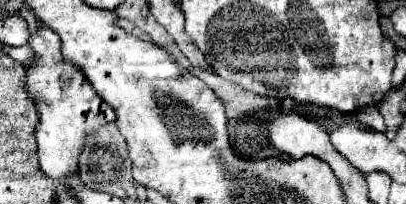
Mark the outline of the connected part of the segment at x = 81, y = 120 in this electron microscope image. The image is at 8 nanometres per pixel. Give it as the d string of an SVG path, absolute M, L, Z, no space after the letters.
M40 28L30 36L28 44L36 50L38 62L26 72L28 96L34 100L40 124L36 130L38 160L42 172L52 180L60 180L70 188L70 176L78 176L76 160L80 148L84 148L84 136L88 130L96 130L106 122L114 122L114 110L96 94L84 72L78 66L68 64L60 54L60 36L50 28Z

